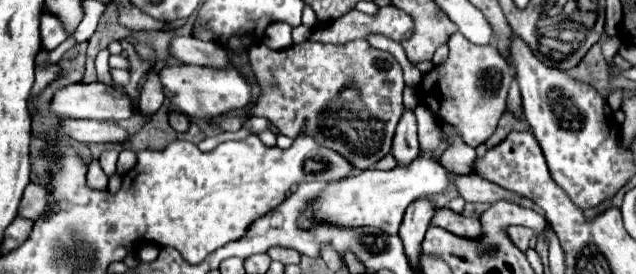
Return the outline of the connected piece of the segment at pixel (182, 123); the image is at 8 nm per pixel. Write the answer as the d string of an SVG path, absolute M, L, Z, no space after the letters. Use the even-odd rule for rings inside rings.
M169 112L169 124L177 130L177 132L185 132L189 128L189 118L181 112Z

